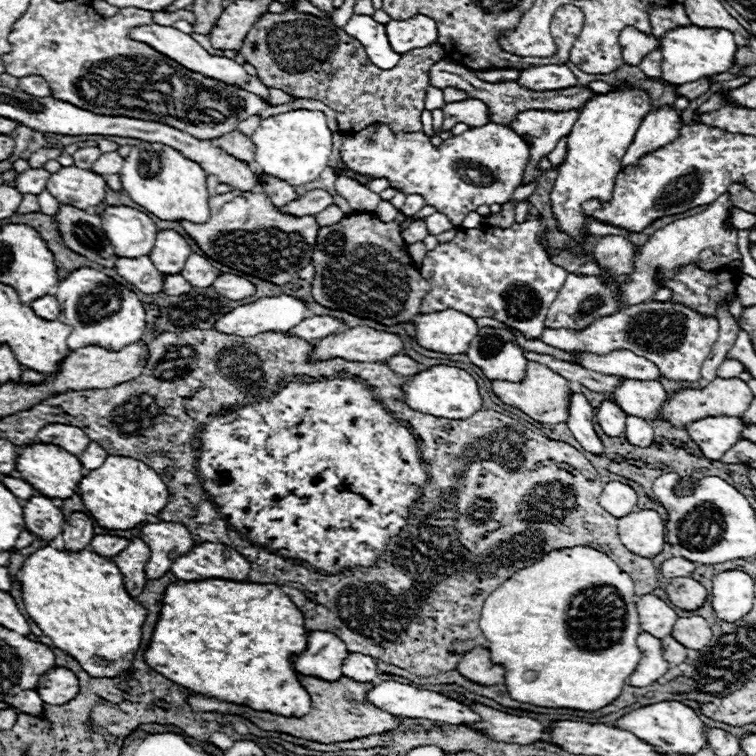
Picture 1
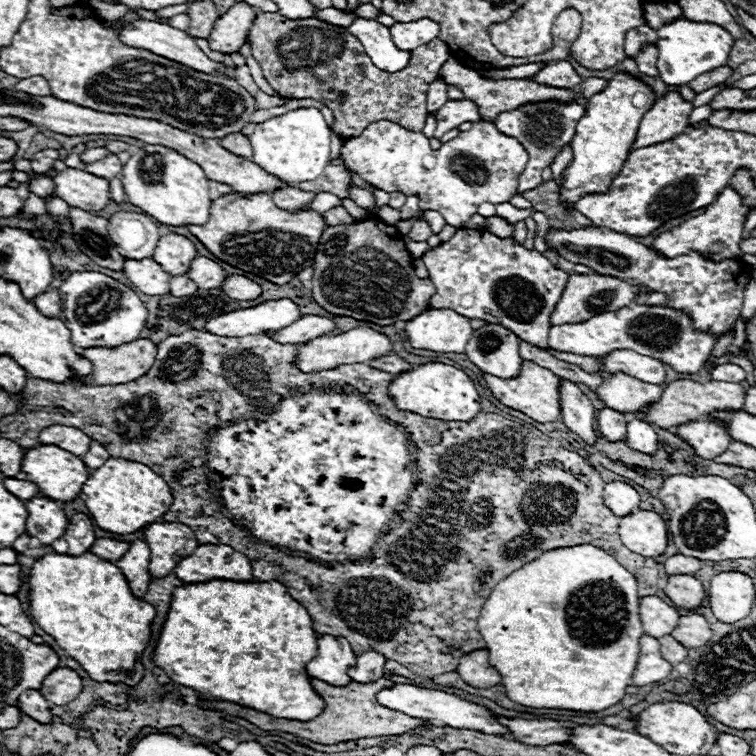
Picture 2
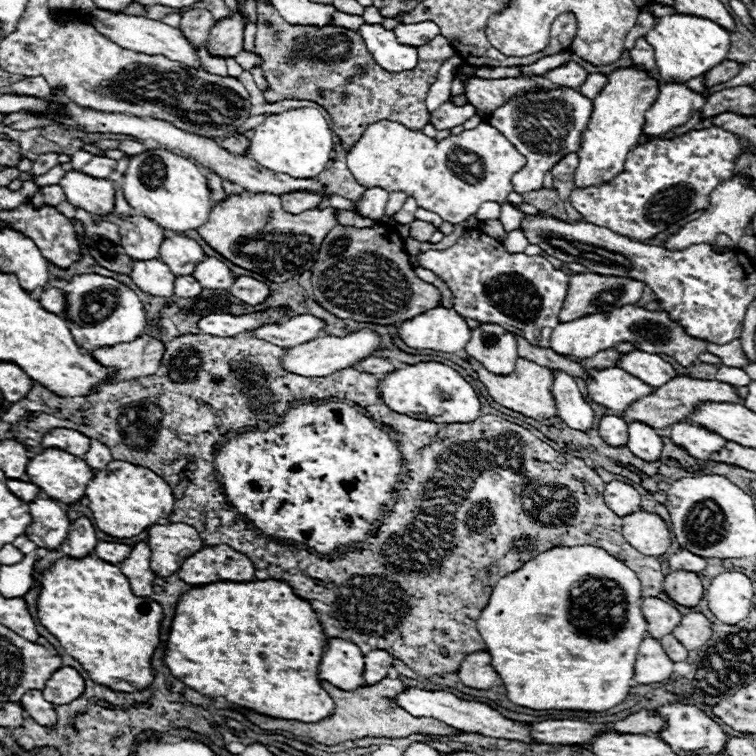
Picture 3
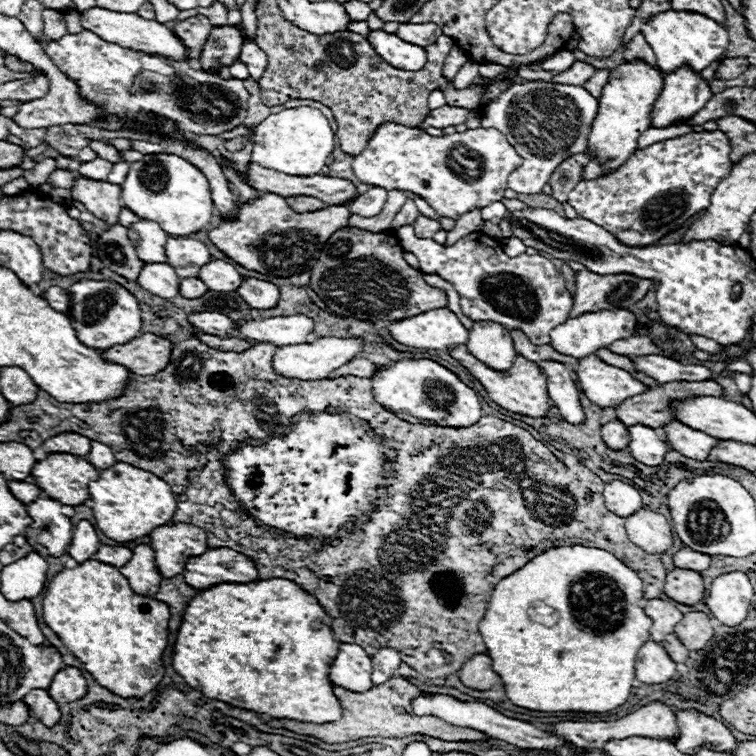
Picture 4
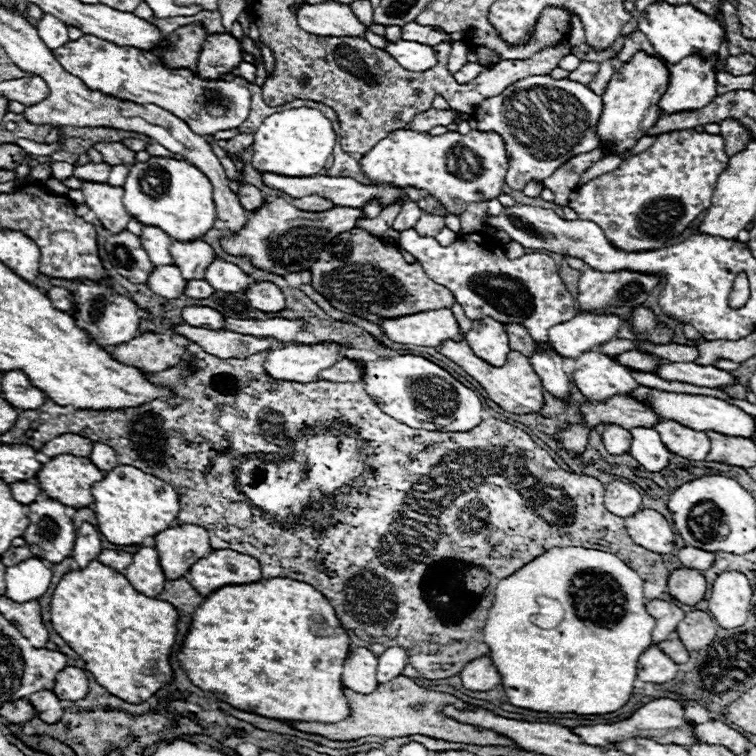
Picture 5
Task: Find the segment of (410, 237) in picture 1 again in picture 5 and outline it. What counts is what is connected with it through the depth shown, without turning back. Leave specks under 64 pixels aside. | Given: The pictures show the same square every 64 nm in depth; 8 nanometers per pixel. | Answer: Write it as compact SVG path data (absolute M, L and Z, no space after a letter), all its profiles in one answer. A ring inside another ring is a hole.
M422 214L420 220L416 222L414 230L420 234L420 236L436 236L440 230L444 228L444 220L440 216L432 216L432 214Z

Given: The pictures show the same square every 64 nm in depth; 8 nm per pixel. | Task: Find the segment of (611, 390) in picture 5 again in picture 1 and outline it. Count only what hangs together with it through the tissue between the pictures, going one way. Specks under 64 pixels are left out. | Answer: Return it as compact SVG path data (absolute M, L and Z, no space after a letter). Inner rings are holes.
M624 380L614 392L608 394L618 406L630 414L644 420L658 420L660 408L666 400L666 392L660 382L652 380Z

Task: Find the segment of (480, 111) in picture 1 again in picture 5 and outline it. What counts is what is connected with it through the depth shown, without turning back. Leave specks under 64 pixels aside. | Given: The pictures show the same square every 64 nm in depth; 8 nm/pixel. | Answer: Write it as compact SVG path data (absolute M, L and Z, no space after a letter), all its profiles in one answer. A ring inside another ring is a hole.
M430 108L430 110L418 114L408 124L408 128L410 130L418 130L418 132L428 132L434 126L448 126L448 124L452 124L456 120L456 116L458 114L452 108L446 108L446 110L434 110L434 108Z

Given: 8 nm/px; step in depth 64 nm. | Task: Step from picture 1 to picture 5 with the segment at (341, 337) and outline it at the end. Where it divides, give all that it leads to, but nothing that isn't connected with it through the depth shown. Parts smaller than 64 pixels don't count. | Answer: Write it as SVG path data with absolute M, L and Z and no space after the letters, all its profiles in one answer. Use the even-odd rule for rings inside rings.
M338 342L278 346L266 358L266 372L278 380L312 382L318 374L346 358L350 346Z

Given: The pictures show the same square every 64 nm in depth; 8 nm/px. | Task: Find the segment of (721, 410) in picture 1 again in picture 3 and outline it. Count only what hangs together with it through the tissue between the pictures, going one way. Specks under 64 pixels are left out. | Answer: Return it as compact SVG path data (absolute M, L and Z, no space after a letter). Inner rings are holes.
M678 376L678 378L672 378L670 382L666 382L664 386L660 386L654 394L634 402L628 410L624 410L622 416L626 418L626 422L644 422L652 428L668 428L676 422L686 420L686 416L690 416L700 402L736 402L736 404L740 404L740 396L738 396L736 388L726 382Z

